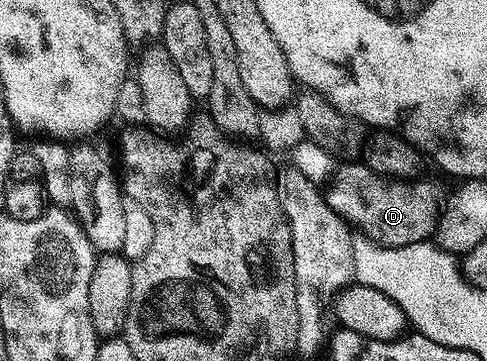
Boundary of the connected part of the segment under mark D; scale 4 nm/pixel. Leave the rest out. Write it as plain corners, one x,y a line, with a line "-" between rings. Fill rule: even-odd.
360,164
337,165
326,186
330,208
334,208
349,227
379,246
409,246
429,241
435,235
440,222
442,194
440,198
434,183
383,178
367,164
356,165

